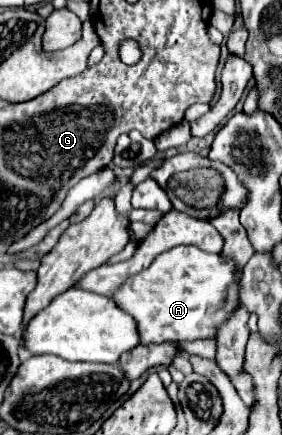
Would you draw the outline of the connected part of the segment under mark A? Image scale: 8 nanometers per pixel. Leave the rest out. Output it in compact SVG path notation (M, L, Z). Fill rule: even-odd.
M194 245L174 247L160 253L150 267L124 281L124 285L112 293L112 299L136 321L142 345L208 339L216 337L218 327L240 305L234 269L234 263L226 261L222 255L200 251Z

